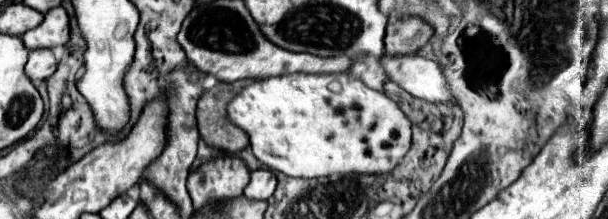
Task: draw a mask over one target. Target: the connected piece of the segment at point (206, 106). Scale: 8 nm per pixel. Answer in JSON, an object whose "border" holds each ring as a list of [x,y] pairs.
{"border":[[[218,82],[198,100],[196,120],[200,138],[210,146],[228,154],[236,154],[248,146],[248,136],[226,120],[226,104],[238,94],[238,84]]]}

